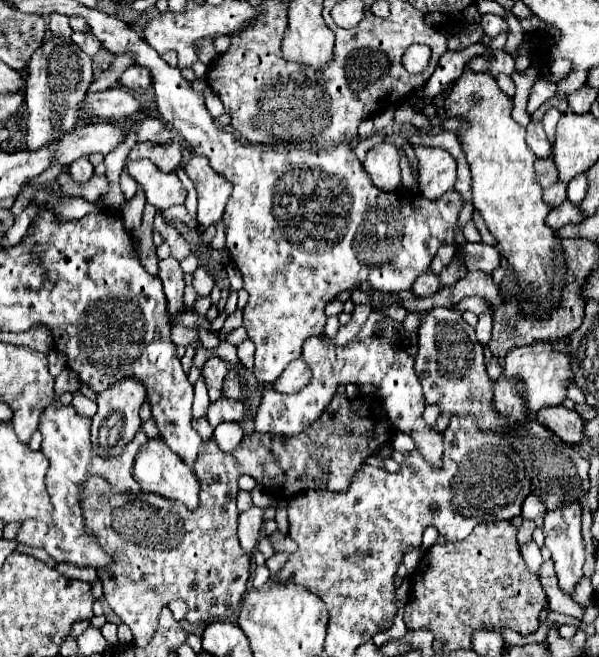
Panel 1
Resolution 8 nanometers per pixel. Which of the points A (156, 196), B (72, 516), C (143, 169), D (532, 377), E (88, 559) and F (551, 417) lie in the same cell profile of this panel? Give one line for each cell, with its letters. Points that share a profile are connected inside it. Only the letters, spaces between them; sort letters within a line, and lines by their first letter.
A C
B E
D
F

